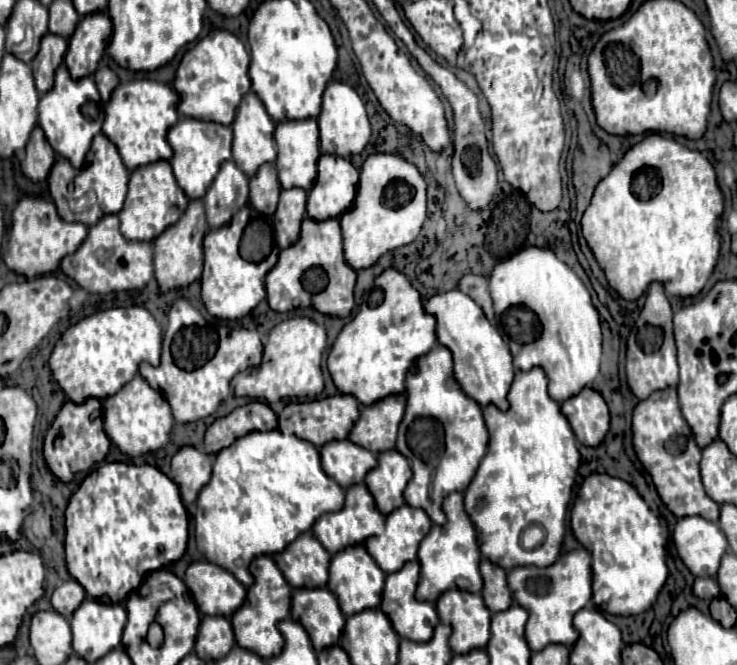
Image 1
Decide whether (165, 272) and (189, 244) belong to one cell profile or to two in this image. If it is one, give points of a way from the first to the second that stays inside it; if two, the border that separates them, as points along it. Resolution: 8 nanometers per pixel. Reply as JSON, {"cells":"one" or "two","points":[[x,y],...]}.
{"cells":"one","points":[[178,259]]}

